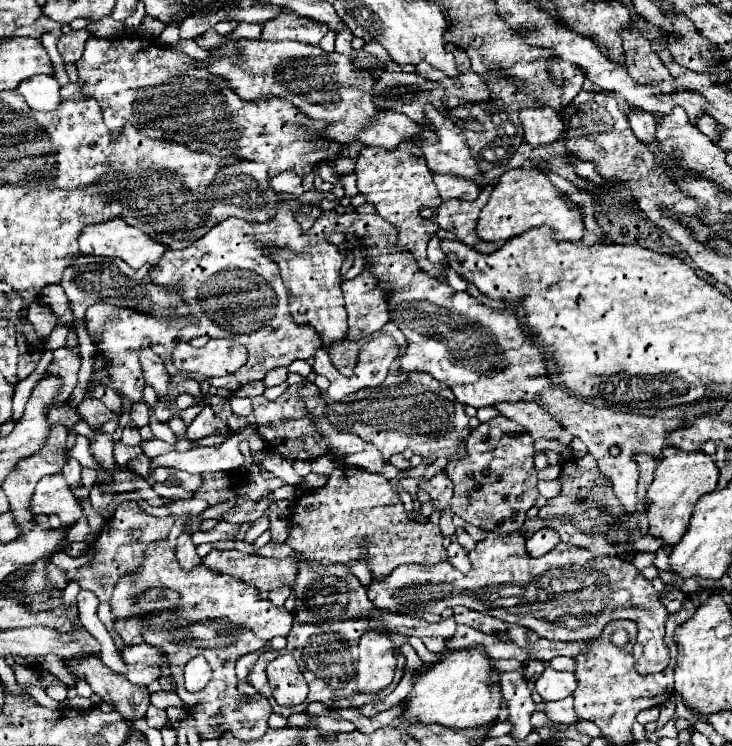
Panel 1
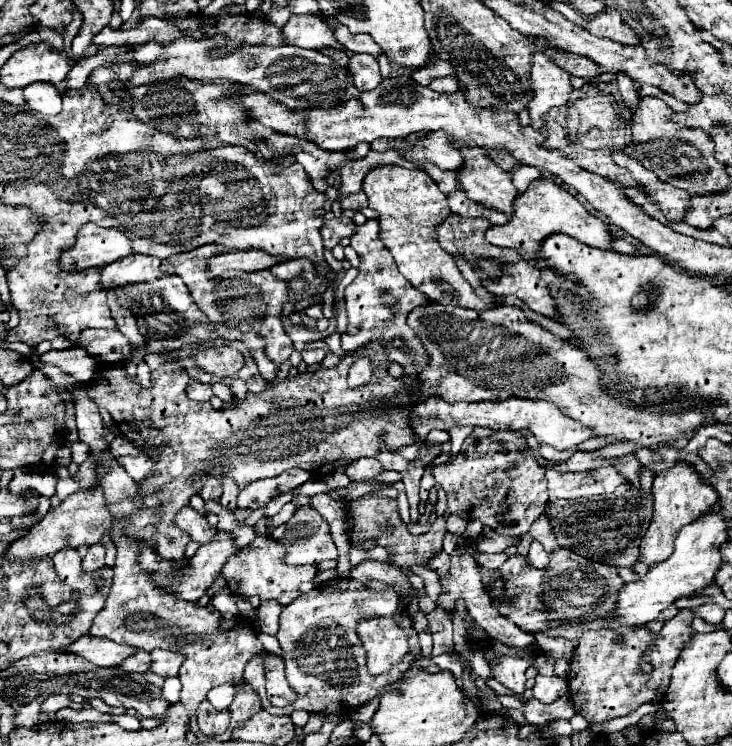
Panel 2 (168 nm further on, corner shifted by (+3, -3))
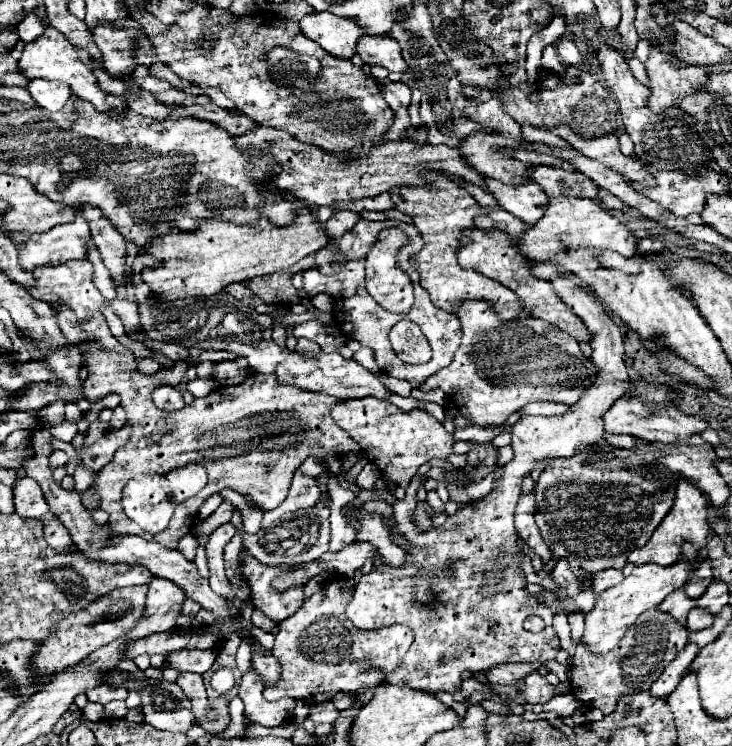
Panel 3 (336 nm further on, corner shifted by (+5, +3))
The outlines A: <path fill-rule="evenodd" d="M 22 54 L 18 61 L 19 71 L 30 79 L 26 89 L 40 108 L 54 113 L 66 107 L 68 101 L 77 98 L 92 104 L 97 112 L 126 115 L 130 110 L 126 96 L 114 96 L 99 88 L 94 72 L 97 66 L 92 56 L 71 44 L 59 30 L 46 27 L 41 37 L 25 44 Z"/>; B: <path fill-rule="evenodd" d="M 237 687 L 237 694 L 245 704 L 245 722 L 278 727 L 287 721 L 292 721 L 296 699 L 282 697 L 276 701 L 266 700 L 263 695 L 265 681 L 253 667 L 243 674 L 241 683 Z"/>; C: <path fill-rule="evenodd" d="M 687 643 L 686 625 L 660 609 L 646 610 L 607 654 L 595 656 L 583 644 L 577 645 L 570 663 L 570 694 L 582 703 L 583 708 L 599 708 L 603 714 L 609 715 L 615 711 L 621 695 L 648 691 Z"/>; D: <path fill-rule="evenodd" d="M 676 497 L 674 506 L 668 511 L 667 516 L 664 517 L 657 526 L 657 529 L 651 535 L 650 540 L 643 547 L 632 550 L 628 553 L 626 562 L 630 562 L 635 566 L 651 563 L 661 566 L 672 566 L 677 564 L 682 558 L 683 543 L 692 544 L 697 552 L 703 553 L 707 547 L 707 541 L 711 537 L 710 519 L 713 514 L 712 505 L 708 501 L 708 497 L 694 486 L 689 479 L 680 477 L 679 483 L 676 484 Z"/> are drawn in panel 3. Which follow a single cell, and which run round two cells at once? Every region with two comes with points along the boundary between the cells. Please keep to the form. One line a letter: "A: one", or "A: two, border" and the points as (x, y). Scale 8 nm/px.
A: two, border (30, 79), (41, 77), (66, 82), (75, 97)
B: one
C: one
D: one

